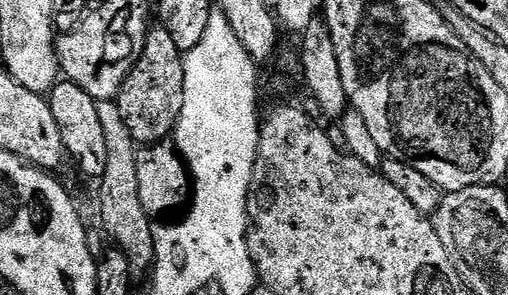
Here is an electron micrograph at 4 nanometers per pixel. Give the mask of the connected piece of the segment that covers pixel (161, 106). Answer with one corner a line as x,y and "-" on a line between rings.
163,28
149,29
144,54
128,73
118,101
122,120
126,120
130,136
141,147
165,141
175,131
184,103
184,54
174,44
170,32

